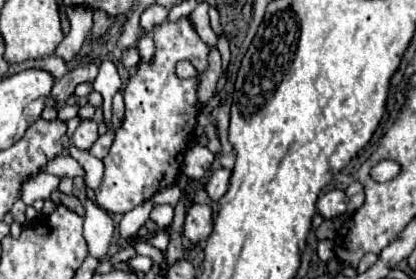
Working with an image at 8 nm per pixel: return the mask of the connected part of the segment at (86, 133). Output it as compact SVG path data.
M93 119L83 121L83 123L77 127L75 135L73 135L73 143L75 143L75 147L79 147L79 149L91 149L91 145L93 145L97 139L99 139L99 133L97 133L97 123L95 123Z

